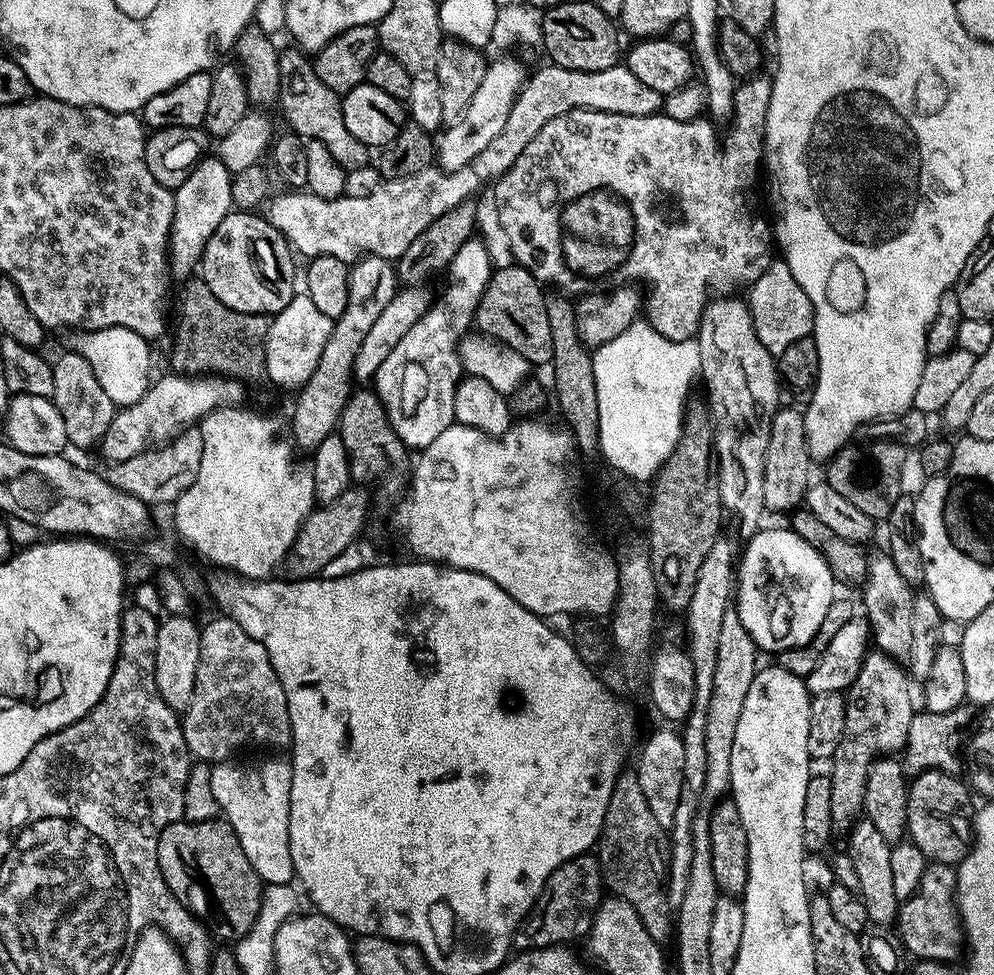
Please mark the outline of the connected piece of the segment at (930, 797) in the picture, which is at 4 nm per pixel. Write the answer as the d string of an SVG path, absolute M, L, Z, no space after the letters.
M939 770L921 772L911 781L908 790L907 835L929 861L937 864L959 865L968 855L974 839L974 812L968 809L970 788L958 777Z

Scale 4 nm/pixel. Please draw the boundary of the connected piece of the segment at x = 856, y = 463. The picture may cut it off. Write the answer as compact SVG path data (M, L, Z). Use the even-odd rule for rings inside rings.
M876 440L873 444L860 444L857 448L845 446L827 461L828 476L826 482L846 502L858 506L858 510L870 514L870 518L877 522L887 521L888 515L894 510L894 504L899 502L902 495L900 483L904 480L904 463L908 456L905 445L892 440Z

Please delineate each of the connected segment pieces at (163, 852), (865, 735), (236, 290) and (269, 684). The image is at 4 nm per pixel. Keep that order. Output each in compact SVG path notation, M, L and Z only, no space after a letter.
M223 819L185 820L166 826L158 838L156 851L162 878L177 899L197 917L211 910L236 938L251 933L260 909L262 882L250 866L250 858L242 850L236 832Z
M869 651L858 678L847 689L846 730L836 755L831 759L830 818L837 833L847 833L865 811L864 795L876 761L899 753L908 741L914 707L912 684L903 667L905 665L901 661L884 652Z
M233 210L210 234L210 242L206 242L204 253L200 256L198 272L226 307L234 311L275 314L283 310L292 301L296 288L296 264L292 261L293 251L286 237L276 229L269 219L252 210Z
M220 618L203 625L200 633L200 653L198 670L192 687L192 697L188 711L183 713L182 727L184 741L189 753L200 762L224 762L231 752L244 748L247 744L265 744L268 748L287 749L292 743L292 723L286 694L278 674L270 662L270 654L242 626L233 620Z

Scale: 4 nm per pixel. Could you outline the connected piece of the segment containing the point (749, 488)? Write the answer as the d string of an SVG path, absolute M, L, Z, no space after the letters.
M743 299L715 300L705 304L698 329L700 376L708 383L708 398L712 402L710 415L714 421L714 443L720 465L720 503L740 519L741 537L747 538L753 536L761 527L760 519L766 516L762 498L762 478L766 466L766 446L772 433L772 420L782 404L782 381L773 353L768 352L758 338L752 321L752 310L747 303Z

